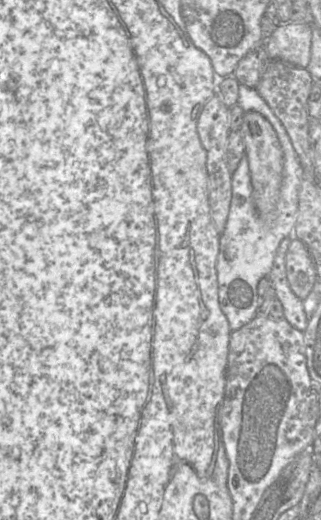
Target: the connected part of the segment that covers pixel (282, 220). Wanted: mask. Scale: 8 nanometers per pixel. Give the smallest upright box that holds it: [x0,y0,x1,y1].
[217,120,303,331]

